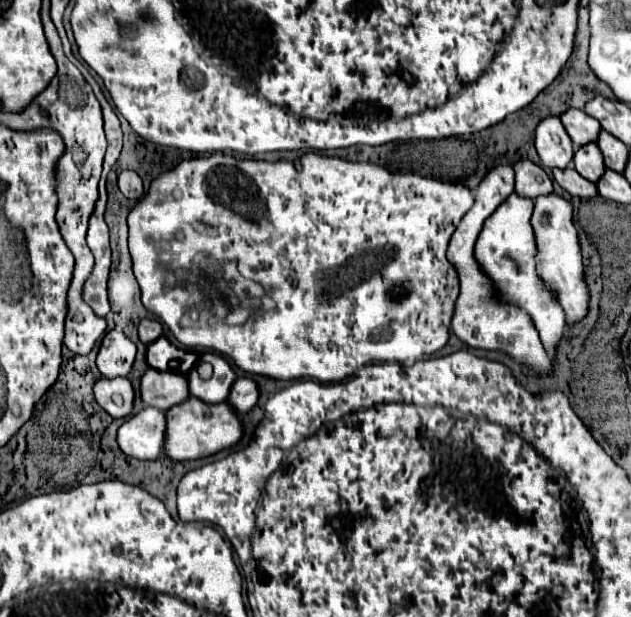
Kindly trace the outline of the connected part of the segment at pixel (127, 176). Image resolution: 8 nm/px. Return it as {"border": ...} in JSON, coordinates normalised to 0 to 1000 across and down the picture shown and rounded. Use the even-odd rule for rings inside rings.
{"border":[[[193,277],[187,287],[187,303],[197,319],[219,326],[225,319],[225,290],[212,277]]]}

